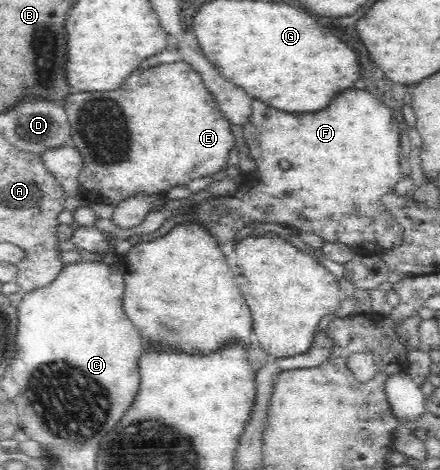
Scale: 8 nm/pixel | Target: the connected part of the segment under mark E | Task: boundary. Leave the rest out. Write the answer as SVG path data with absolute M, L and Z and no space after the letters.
M185 60L173 63L159 63L148 70L149 72L139 68L137 72L143 72L143 74L135 72L119 88L119 92L74 92L74 94L71 94L71 98L67 98L63 102L63 107L67 110L67 114L69 114L69 122L71 122L71 132L73 132L73 140L71 142L81 151L81 157L83 157L83 169L81 174L79 174L78 184L82 193L91 203L97 203L97 205L104 203L105 205L117 207L120 203L134 197L153 197L154 195L164 197L166 192L172 188L186 186L195 178L205 178L205 176L217 174L217 172L225 170L229 165L227 158L229 158L229 152L235 147L235 137L233 137L233 132L231 131L231 123L219 110L215 97L207 89L205 83L203 83L201 75Z

